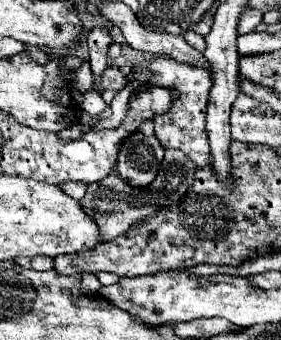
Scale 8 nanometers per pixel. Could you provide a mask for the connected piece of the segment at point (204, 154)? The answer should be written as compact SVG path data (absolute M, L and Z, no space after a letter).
M150 58L138 66L134 66L134 72L148 70L152 72L152 78L140 86L140 90L150 90L154 86L166 86L172 88L176 94L172 98L172 108L166 114L160 114L154 118L156 124L156 138L164 148L178 148L186 156L192 158L196 168L206 168L210 164L210 146L206 138L206 102L208 92L212 90L212 76L206 74L202 68L192 68L186 64L178 64L170 58Z

